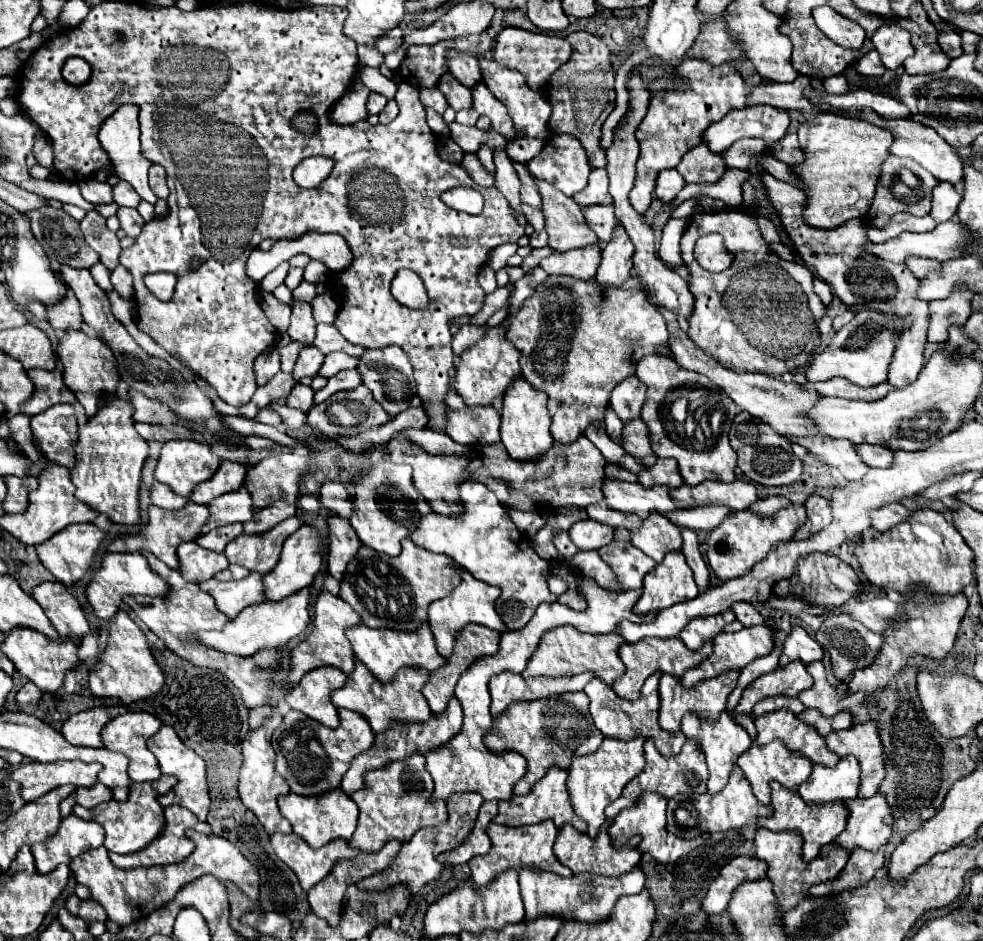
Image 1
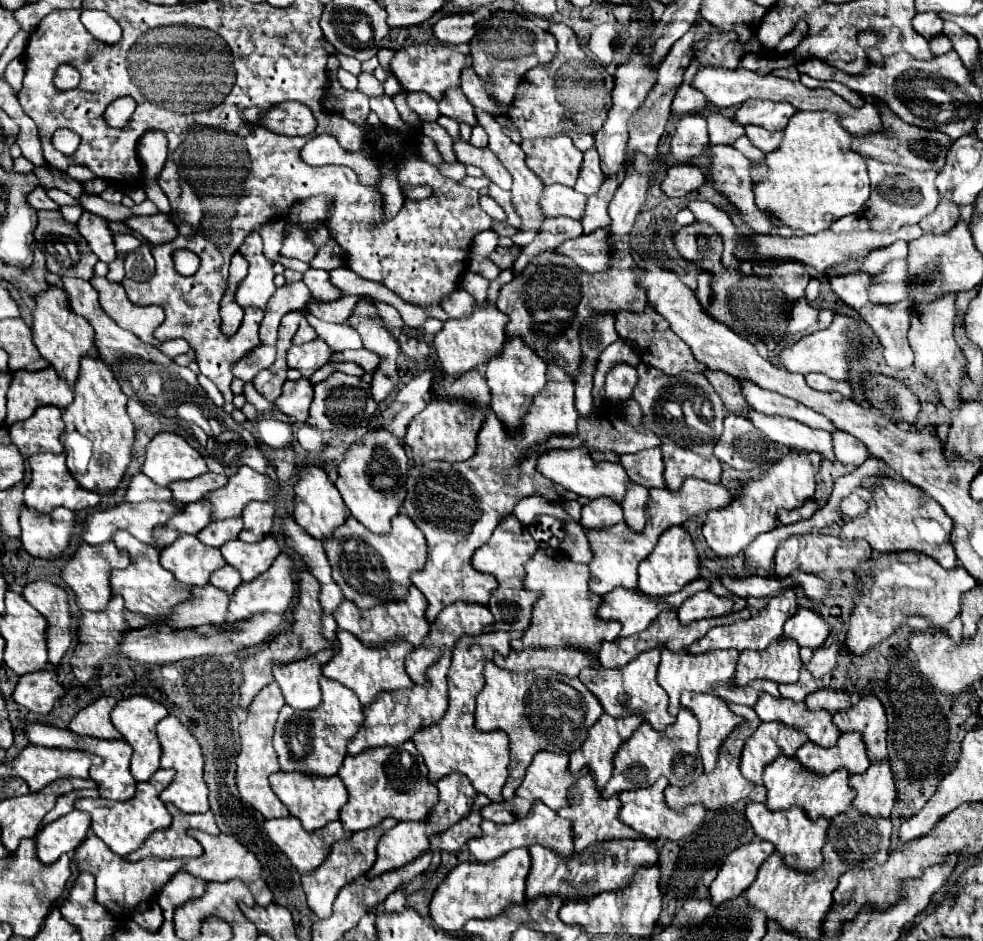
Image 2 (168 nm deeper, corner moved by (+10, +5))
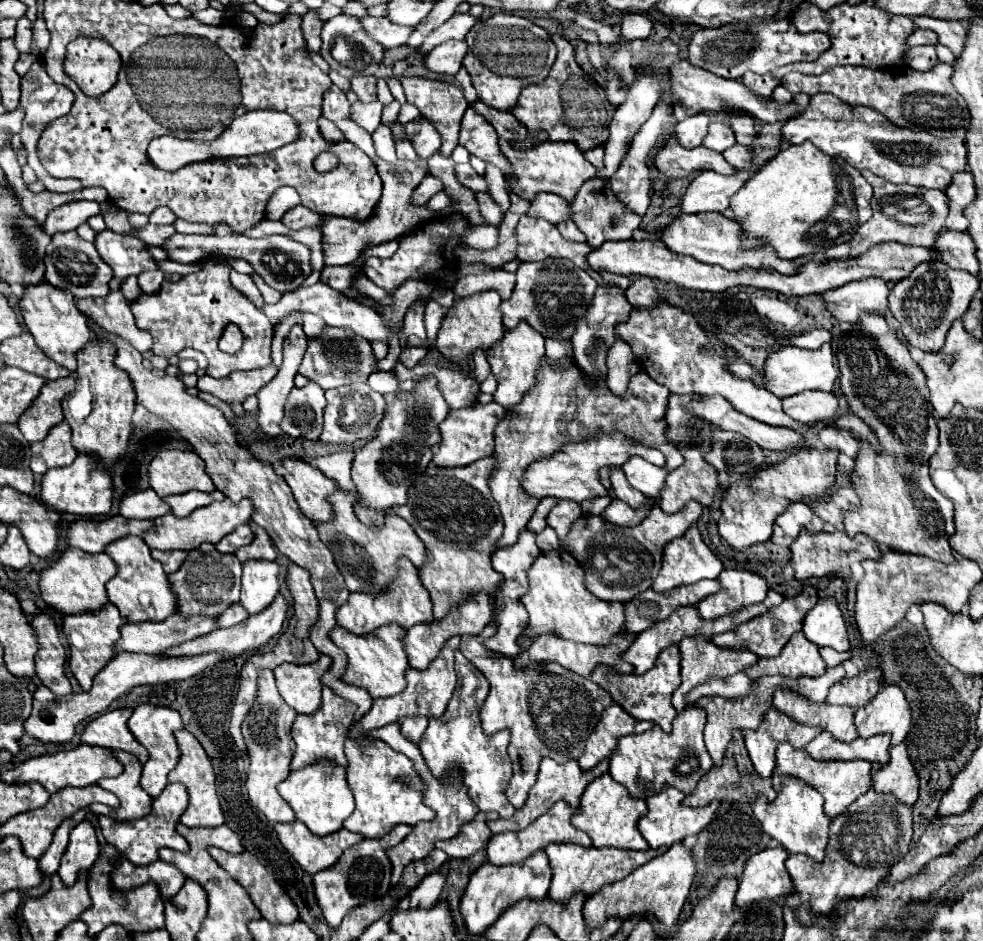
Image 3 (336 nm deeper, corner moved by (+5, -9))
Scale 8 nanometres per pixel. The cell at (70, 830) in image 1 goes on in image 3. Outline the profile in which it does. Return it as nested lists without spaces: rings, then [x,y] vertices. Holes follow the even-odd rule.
[[[84,820],[80,822],[72,832],[70,832],[70,842],[68,848],[60,860],[58,876],[64,884],[72,886],[76,880],[76,874],[80,870],[90,870],[92,864],[96,862],[100,852],[98,840],[96,840],[96,830],[94,826]]]

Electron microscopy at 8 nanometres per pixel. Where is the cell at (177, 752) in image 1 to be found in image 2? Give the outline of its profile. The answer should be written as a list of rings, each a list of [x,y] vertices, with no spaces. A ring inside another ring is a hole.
[[[167,716],[157,724],[157,736],[159,736],[161,748],[163,748],[161,768],[175,768],[177,770],[175,780],[171,782],[171,786],[167,786],[167,790],[163,790],[161,800],[175,804],[179,810],[189,812],[189,814],[207,812],[209,810],[209,800],[207,800],[209,790],[203,780],[203,752],[201,752],[197,738],[175,716]]]

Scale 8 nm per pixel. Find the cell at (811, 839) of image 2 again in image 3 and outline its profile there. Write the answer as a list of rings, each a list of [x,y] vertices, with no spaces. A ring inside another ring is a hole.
[[[786,778],[782,782],[782,792],[778,792],[774,802],[768,802],[764,796],[758,796],[752,804],[752,810],[758,822],[762,824],[762,830],[782,848],[786,848],[788,854],[806,854],[816,862],[824,862],[830,818],[824,814],[822,804],[824,800],[814,788],[810,788],[802,780]]]

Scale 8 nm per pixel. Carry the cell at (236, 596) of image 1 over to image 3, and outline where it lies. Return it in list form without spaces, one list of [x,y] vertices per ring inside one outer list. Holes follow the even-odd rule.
[[[168,616],[164,622],[138,622],[124,624],[120,628],[120,640],[114,644],[114,652],[142,652],[142,654],[162,654],[176,644],[204,636],[218,630],[216,618],[210,616]]]

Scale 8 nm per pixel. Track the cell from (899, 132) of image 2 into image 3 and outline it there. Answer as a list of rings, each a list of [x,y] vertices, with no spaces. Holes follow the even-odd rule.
[[[816,94],[806,112],[782,122],[782,136],[788,144],[810,140],[822,152],[844,158],[858,170],[870,170],[892,184],[912,184],[944,190],[952,182],[952,174],[966,168],[966,148],[960,138],[934,138],[928,132],[912,132],[890,124],[880,112],[858,106],[852,110],[832,94]]]

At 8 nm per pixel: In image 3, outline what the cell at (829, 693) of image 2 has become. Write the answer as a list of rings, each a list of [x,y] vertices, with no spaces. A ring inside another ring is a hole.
[[[866,670],[860,672],[854,680],[842,680],[830,688],[826,698],[828,704],[862,708],[868,704],[880,690],[880,670]]]

